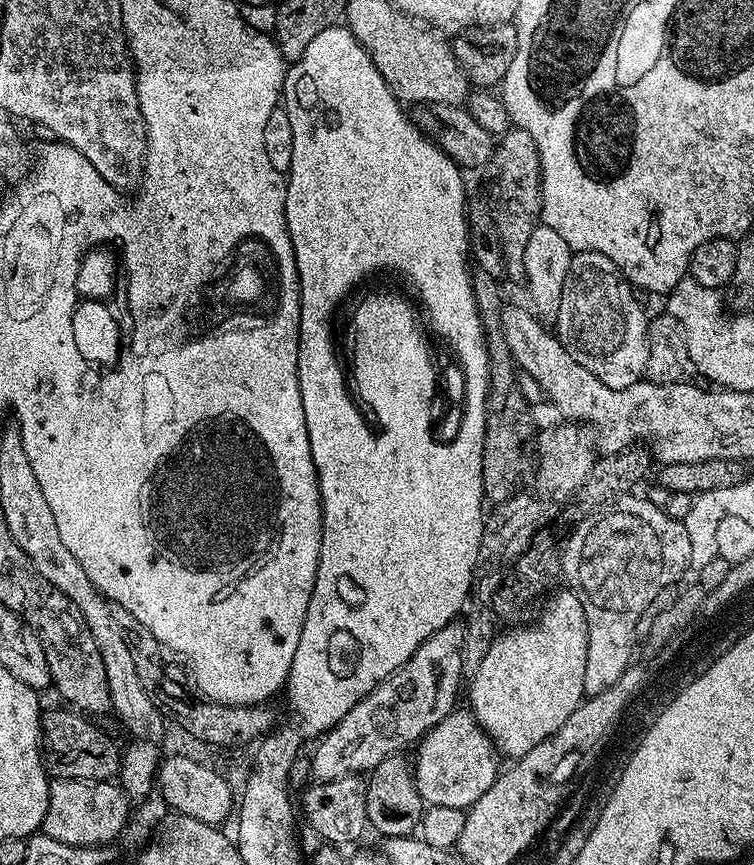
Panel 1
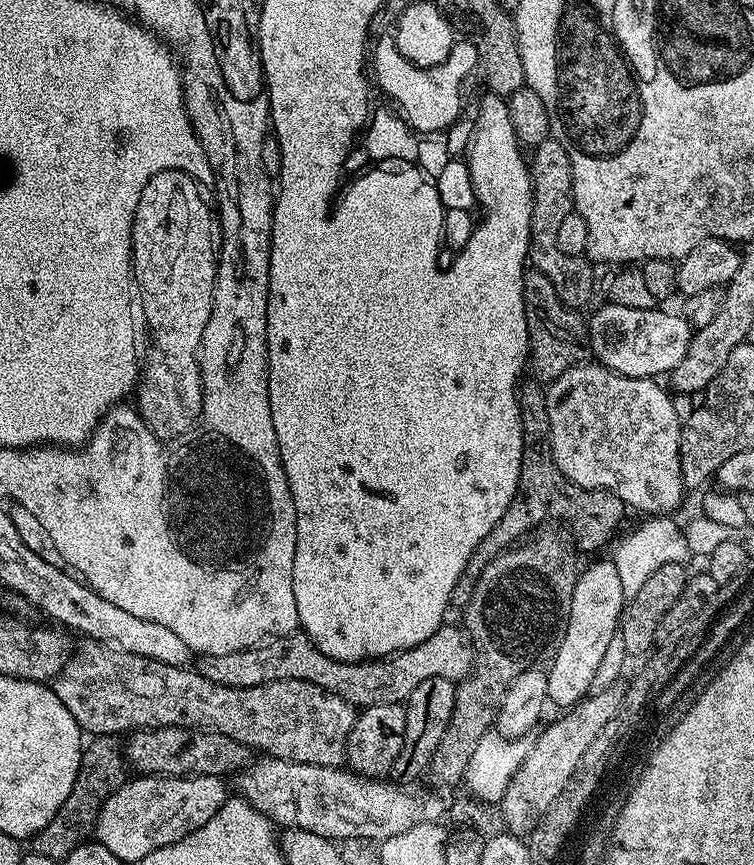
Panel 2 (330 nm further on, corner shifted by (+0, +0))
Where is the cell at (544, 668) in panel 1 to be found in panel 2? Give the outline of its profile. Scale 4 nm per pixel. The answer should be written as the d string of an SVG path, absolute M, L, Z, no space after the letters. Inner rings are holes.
M604 558L583 572L584 569L577 575L574 594L570 598L566 638L562 638L562 646L556 648L556 655L551 657L546 668L549 701L553 705L561 704L564 710L589 695L594 674L605 657L610 640L620 627L620 616L624 613L626 603L618 570L612 565L611 559Z

